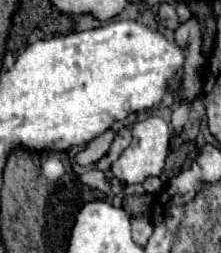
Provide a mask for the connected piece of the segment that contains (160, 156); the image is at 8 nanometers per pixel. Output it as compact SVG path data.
M149 116L141 122L135 122L131 128L131 134L133 134L131 144L123 150L123 154L111 166L113 176L125 184L137 184L149 176L159 176L170 148L171 130L168 124L160 117Z

